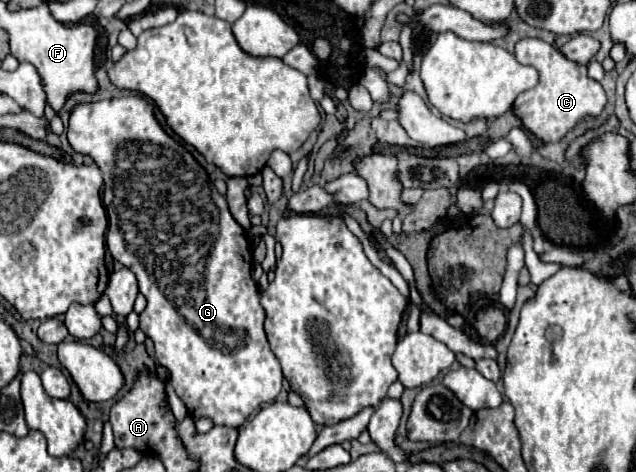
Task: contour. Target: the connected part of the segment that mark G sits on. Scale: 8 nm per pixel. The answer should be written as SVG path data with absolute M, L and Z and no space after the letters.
M143 96L79 104L71 112L67 138L77 152L91 156L103 172L103 204L109 220L107 248L137 276L139 292L147 298L141 330L155 344L155 362L169 370L169 380L191 416L239 428L261 404L279 396L283 374L263 330L265 310L259 304L259 288L251 278L249 240L231 216L225 196L217 192L191 152L161 128L151 102Z

